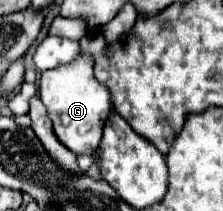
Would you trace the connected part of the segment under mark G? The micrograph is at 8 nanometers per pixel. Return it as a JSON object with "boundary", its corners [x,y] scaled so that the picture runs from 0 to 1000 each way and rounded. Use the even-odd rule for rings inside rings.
{"boundary":[[[354,261],[300,308],[193,336],[175,374],[175,460],[211,507],[211,536],[238,573],[238,621],[265,668],[345,735],[417,735],[453,668],[453,611],[489,536],[489,441],[426,384],[408,270]]]}

